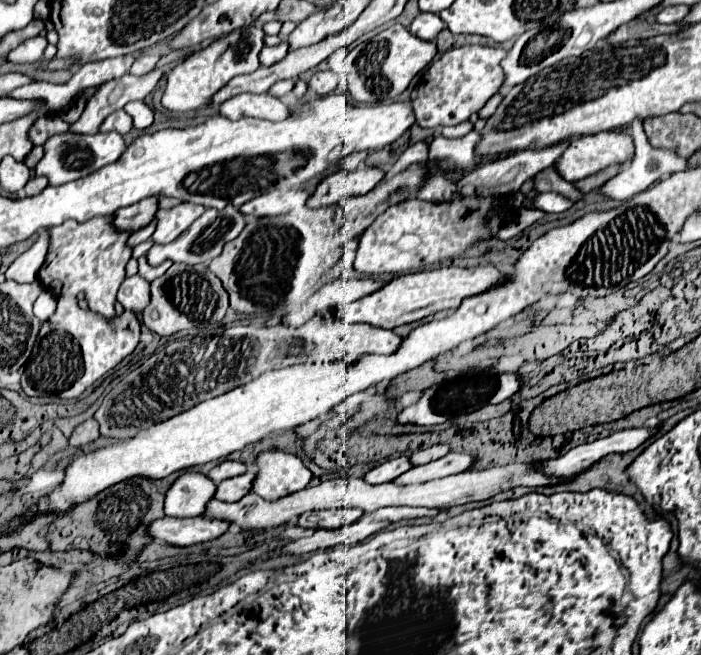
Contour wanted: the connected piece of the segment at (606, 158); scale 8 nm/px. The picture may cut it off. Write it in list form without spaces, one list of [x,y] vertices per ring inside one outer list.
[[[627,128],[627,130],[609,130],[609,132],[573,138],[569,148],[561,154],[561,158],[557,162],[559,162],[559,174],[569,182],[577,182],[581,178],[587,178],[587,176],[611,166],[611,164],[631,162],[633,156],[635,156],[633,136],[629,134],[629,128]]]

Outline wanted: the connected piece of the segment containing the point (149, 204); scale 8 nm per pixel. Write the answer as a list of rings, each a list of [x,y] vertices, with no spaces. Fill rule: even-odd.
[[[147,198],[143,202],[137,202],[135,206],[127,206],[123,210],[117,210],[113,216],[113,226],[117,232],[137,232],[143,226],[147,226],[157,212],[157,198]]]

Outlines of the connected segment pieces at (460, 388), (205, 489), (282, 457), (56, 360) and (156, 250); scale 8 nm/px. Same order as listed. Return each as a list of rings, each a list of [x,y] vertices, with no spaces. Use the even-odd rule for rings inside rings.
[[[475,372],[475,374],[467,374],[467,376],[459,376],[455,380],[447,380],[439,386],[431,386],[423,392],[423,396],[419,398],[417,404],[405,408],[403,412],[399,412],[397,420],[401,424],[413,422],[413,424],[421,424],[421,426],[431,426],[431,424],[441,424],[453,416],[459,414],[467,414],[473,412],[485,404],[499,404],[503,400],[507,400],[509,396],[513,396],[519,390],[521,382],[517,378],[517,374],[513,372],[503,372],[503,374],[491,374],[491,372]]]
[[[201,472],[181,474],[165,494],[165,514],[175,518],[199,516],[203,506],[213,498],[215,484]]]
[[[271,448],[261,452],[255,464],[257,476],[251,490],[267,500],[275,500],[305,488],[313,476],[297,454],[283,448]]]
[[[91,218],[87,222],[63,222],[59,226],[47,228],[49,232],[49,252],[45,264],[39,270],[39,282],[43,288],[51,290],[57,298],[55,314],[41,324],[39,340],[35,346],[35,354],[21,368],[21,388],[27,396],[59,396],[77,398],[81,396],[97,378],[115,368],[125,356],[129,356],[137,344],[141,334],[141,322],[133,310],[123,310],[115,314],[115,296],[126,278],[126,265],[131,258],[131,248],[127,246],[129,234],[117,234],[111,230],[111,218]],[[85,292],[89,308],[81,308],[77,304],[77,294]]]
[[[227,206],[225,210],[215,210],[215,208],[207,208],[207,212],[203,216],[199,216],[199,220],[195,220],[185,232],[181,232],[171,244],[155,244],[149,254],[147,254],[147,260],[151,266],[159,266],[163,264],[165,260],[171,260],[171,262],[183,262],[183,264],[201,264],[201,262],[209,262],[213,260],[215,256],[221,254],[223,250],[223,244],[233,240],[245,226],[245,218],[243,214],[233,208],[233,206]]]

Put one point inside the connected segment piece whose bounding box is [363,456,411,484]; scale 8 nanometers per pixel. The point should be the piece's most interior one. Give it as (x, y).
(385, 472)

